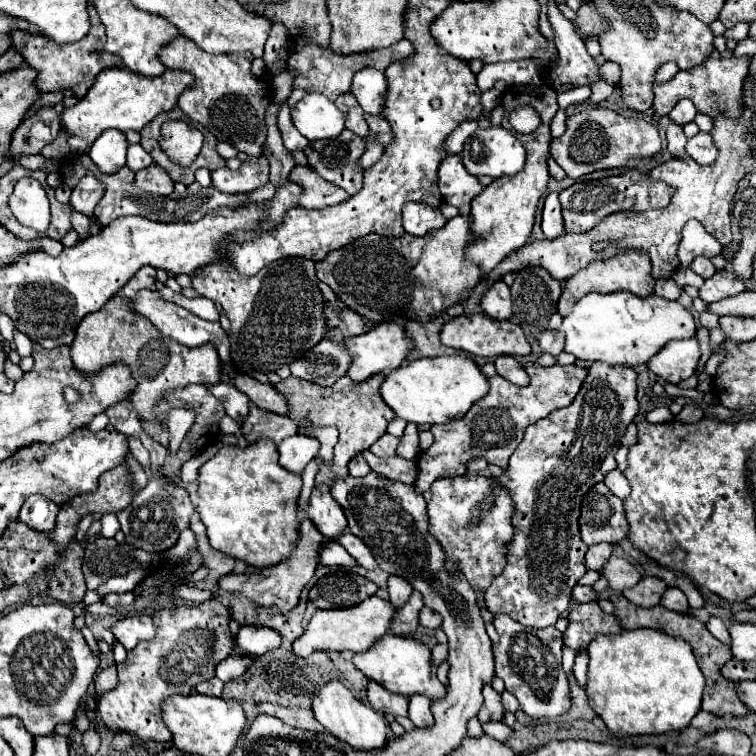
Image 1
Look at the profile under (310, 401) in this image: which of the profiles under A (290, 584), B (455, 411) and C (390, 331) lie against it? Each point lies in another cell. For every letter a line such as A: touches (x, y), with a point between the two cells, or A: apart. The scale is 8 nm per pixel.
A: apart
B: touches (383, 398)
C: touches (365, 378)

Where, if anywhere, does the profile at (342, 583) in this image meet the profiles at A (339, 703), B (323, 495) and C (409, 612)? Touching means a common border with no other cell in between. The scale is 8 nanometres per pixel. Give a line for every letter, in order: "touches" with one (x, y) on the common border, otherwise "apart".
A: apart
B: apart
C: apart

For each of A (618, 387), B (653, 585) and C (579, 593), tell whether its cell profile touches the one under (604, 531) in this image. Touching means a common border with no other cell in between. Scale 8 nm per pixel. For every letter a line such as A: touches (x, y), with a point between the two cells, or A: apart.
A: touches (580, 513)
B: apart
C: apart

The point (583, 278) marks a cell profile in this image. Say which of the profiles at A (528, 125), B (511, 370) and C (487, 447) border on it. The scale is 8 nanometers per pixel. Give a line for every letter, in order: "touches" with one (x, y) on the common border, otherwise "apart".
A: apart
B: apart
C: apart

